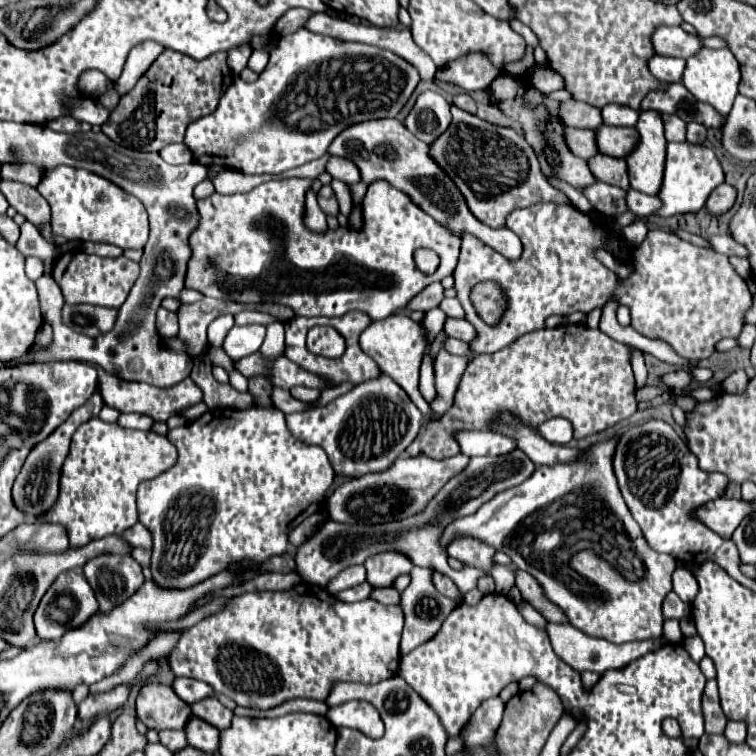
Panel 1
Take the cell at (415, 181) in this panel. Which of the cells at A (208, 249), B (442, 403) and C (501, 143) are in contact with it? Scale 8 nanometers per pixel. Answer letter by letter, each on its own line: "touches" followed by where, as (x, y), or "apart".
A: touches (394, 187)
B: touches (492, 246)
C: touches (460, 192)

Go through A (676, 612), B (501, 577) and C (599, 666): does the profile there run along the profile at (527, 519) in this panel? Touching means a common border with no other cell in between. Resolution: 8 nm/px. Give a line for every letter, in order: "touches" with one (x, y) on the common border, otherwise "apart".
A: touches (662, 602)
B: touches (515, 565)
C: touches (608, 640)

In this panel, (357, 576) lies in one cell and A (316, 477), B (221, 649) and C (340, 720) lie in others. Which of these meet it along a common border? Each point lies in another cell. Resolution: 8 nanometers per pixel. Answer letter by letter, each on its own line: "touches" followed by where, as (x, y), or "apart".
A: apart
B: touches (328, 592)
C: apart

